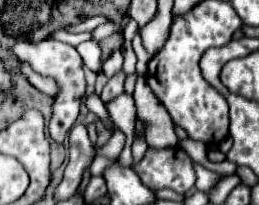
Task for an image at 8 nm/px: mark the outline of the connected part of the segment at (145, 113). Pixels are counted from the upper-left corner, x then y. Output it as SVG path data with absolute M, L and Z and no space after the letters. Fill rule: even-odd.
M139 31L132 41L132 46L136 55L138 55L138 65L136 65L138 81L136 81L133 96L135 105L138 107L138 117L144 123L146 141L148 141L150 147L156 147L156 149L174 147L178 143L174 123L172 123L172 119L170 119L170 115L162 103L158 99L154 99L154 93L150 91L150 87L144 81L150 55L142 45Z

